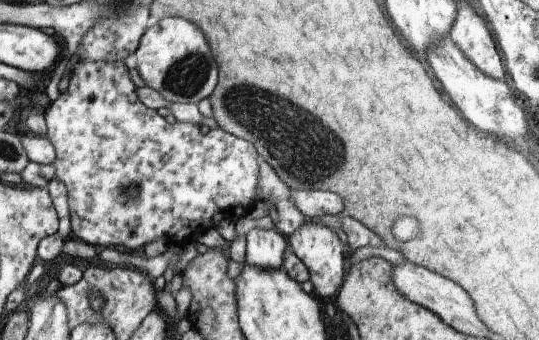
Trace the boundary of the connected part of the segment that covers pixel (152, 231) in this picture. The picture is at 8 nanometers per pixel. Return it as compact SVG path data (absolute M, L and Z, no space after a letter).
M107 59L100 61L79 60L74 69L69 72L67 88L61 92L57 100L51 102L51 106L44 114L47 126L46 137L56 152L55 160L52 162L55 170L57 170L55 178L63 182L68 190L70 222L72 224L71 236L97 247L107 246L129 251L137 250L137 248L141 248L141 246L145 246L149 242L153 242L155 238L161 238L161 236L165 236L168 241L181 243L185 246L189 242L197 240L205 230L216 228L223 220L237 222L245 217L255 202L259 200L257 176L259 176L260 157L255 145L224 131L220 127L211 129L207 134L201 134L199 125L182 123L181 121L169 124L165 118L157 113L157 110L147 108L144 102L141 102L138 97L138 87L131 81L127 70L127 65L123 59L114 61Z

